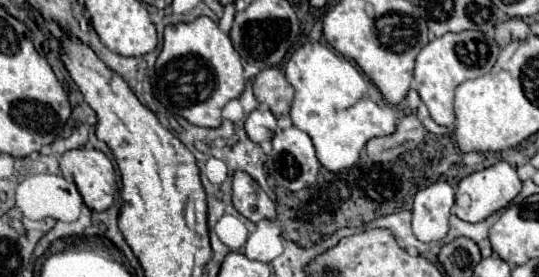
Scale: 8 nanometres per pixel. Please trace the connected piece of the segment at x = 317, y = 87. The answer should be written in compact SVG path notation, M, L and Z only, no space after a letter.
M306 43L294 51L284 73L288 83L294 87L290 119L294 127L312 139L316 157L328 171L336 173L356 165L360 151L370 139L394 133L396 113L384 101L378 87L348 59L322 43Z

